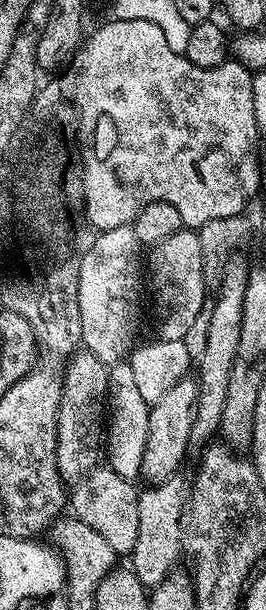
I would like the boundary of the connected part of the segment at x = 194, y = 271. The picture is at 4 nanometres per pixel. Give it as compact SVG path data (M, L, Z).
M182 230L171 234L171 238L163 238L163 242L152 245L148 249L149 260L147 256L147 280L153 283L153 308L157 311L157 332L156 335L163 340L184 340L187 330L191 330L191 325L196 322L196 320L202 319L203 313L207 308L207 300L205 304L205 248L206 245L203 243L200 235L193 230Z

